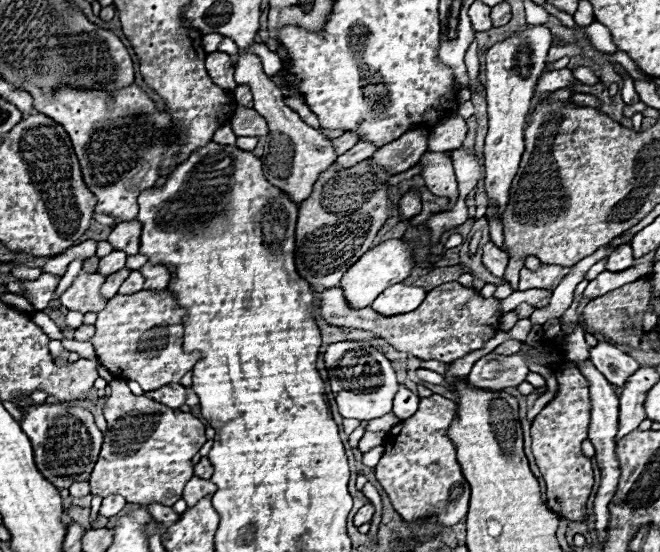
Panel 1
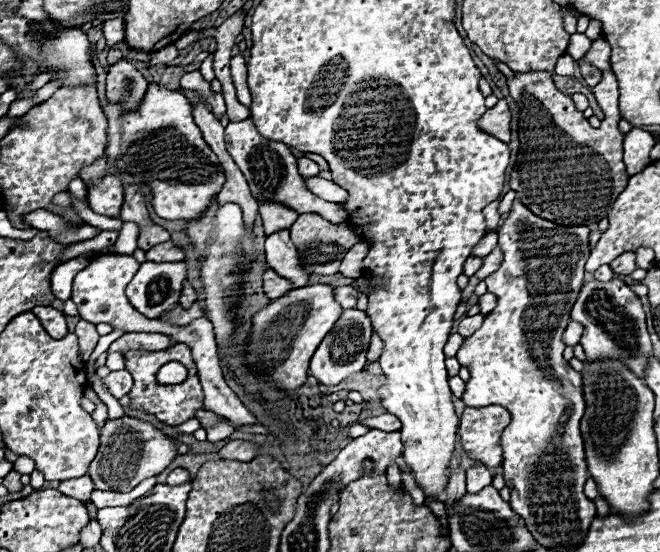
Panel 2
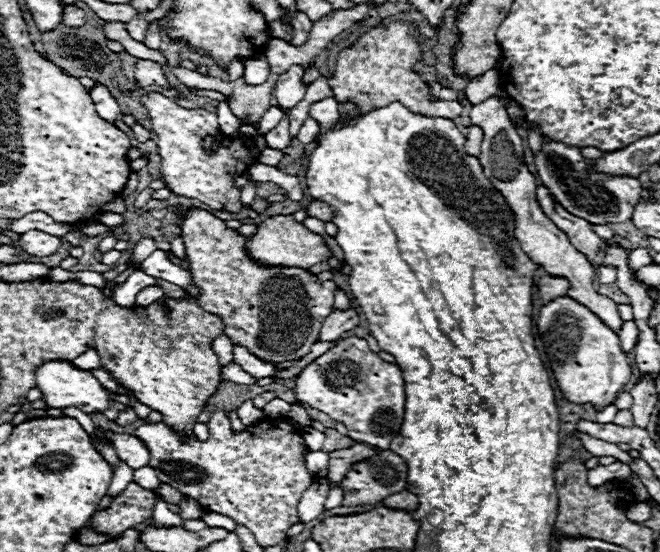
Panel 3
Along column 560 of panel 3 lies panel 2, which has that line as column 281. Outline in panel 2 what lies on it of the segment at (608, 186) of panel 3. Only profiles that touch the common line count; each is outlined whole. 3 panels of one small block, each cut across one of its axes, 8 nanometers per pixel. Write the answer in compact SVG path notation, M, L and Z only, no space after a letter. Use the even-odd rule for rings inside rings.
M242 120L242 122L230 122L226 126L226 146L228 146L228 154L234 158L234 162L240 166L240 170L244 172L250 192L258 202L274 202L274 204L282 204L286 208L296 210L298 214L306 214L306 212L316 212L320 216L324 216L324 220L340 224L346 222L346 212L340 204L334 202L326 202L316 198L304 184L302 176L296 170L296 158L292 156L290 148L286 144L280 142L272 142L272 140L264 140L258 132L256 126L252 124L252 120Z

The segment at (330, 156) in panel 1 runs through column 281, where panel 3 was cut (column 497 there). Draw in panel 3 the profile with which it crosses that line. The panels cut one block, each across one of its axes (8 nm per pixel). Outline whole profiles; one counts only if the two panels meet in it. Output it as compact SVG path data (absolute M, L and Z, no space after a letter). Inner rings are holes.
M498 90L492 98L472 106L470 110L470 120L472 124L480 126L484 130L484 140L482 140L482 152L480 152L480 164L484 168L484 174L488 180L494 184L496 190L502 192L506 198L508 206L512 208L516 216L516 240L520 242L522 250L536 262L540 264L548 274L552 276L564 276L570 280L572 288L568 290L568 296L574 298L576 302L584 304L590 308L600 320L610 326L612 330L620 330L620 316L616 310L616 302L610 300L608 296L600 296L592 288L592 264L570 244L568 236L558 230L558 226L542 212L538 200L536 200L536 178L528 172L524 164L524 146L522 138L516 134L516 126L510 122L506 106L502 100L506 100L508 94L504 90Z

